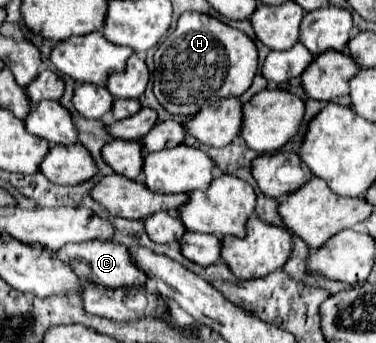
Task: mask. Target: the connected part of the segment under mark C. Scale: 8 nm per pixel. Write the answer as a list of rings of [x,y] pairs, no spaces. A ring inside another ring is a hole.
[[[92,240],[92,242],[82,242],[82,244],[68,244],[68,246],[62,246],[60,250],[56,250],[54,254],[60,262],[70,266],[78,278],[84,278],[84,282],[104,284],[110,288],[142,286],[146,282],[146,276],[140,274],[140,270],[136,270],[134,262],[130,262],[128,248],[124,244],[118,244],[118,242]]]

